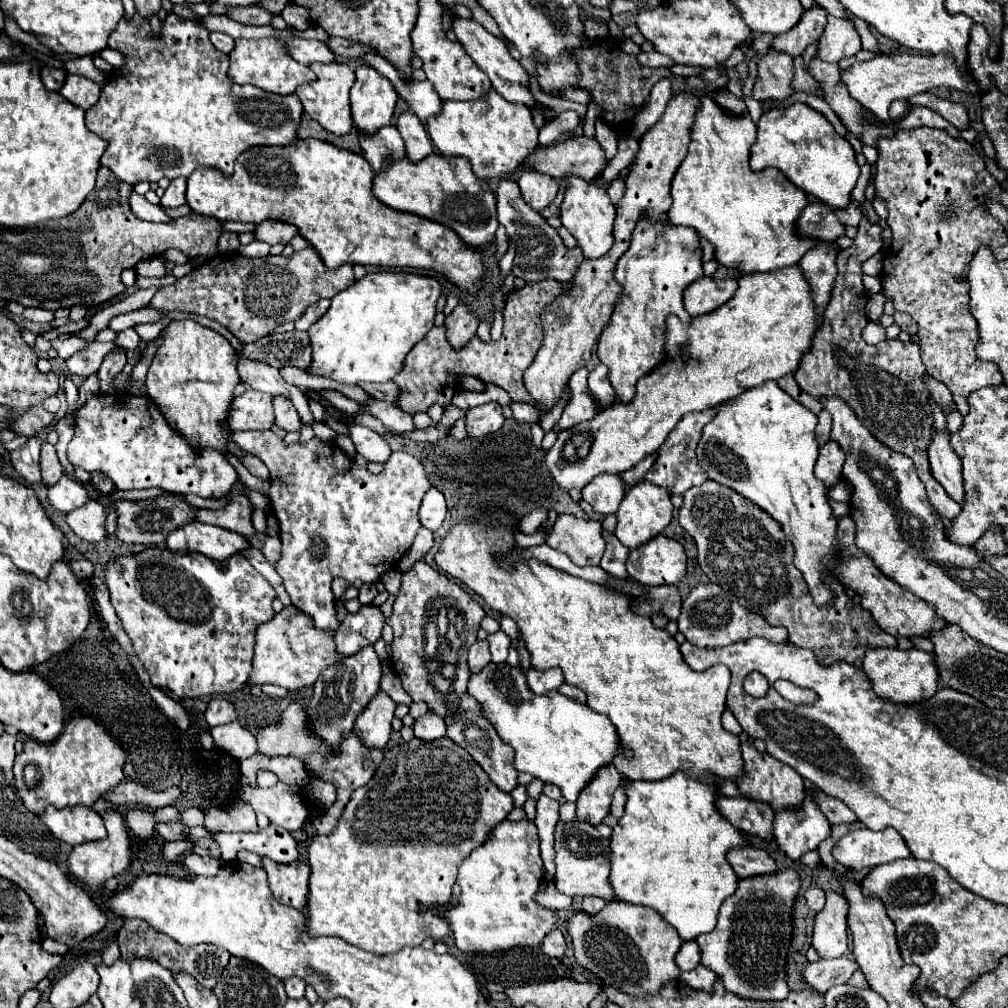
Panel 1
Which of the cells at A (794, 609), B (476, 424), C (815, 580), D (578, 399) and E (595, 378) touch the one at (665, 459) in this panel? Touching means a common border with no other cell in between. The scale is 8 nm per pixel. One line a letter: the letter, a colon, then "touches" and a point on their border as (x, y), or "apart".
A: touches (695, 485)
B: apart
C: touches (698, 442)
D: apart
E: apart

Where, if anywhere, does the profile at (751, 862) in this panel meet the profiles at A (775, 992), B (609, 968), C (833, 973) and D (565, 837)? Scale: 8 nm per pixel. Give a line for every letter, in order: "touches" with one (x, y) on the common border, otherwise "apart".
A: touches (757, 875)
B: apart
C: apart
D: apart

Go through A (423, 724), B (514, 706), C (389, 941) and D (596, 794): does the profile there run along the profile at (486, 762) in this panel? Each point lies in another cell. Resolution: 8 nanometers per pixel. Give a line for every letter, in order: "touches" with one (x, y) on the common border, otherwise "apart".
A: touches (445, 726)
B: touches (494, 729)
C: touches (477, 764)
D: apart

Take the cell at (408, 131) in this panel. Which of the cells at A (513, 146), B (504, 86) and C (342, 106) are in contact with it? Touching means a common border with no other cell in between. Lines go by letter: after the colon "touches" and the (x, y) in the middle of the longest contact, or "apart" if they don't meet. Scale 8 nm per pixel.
A: touches (430, 138)
B: apart
C: apart

